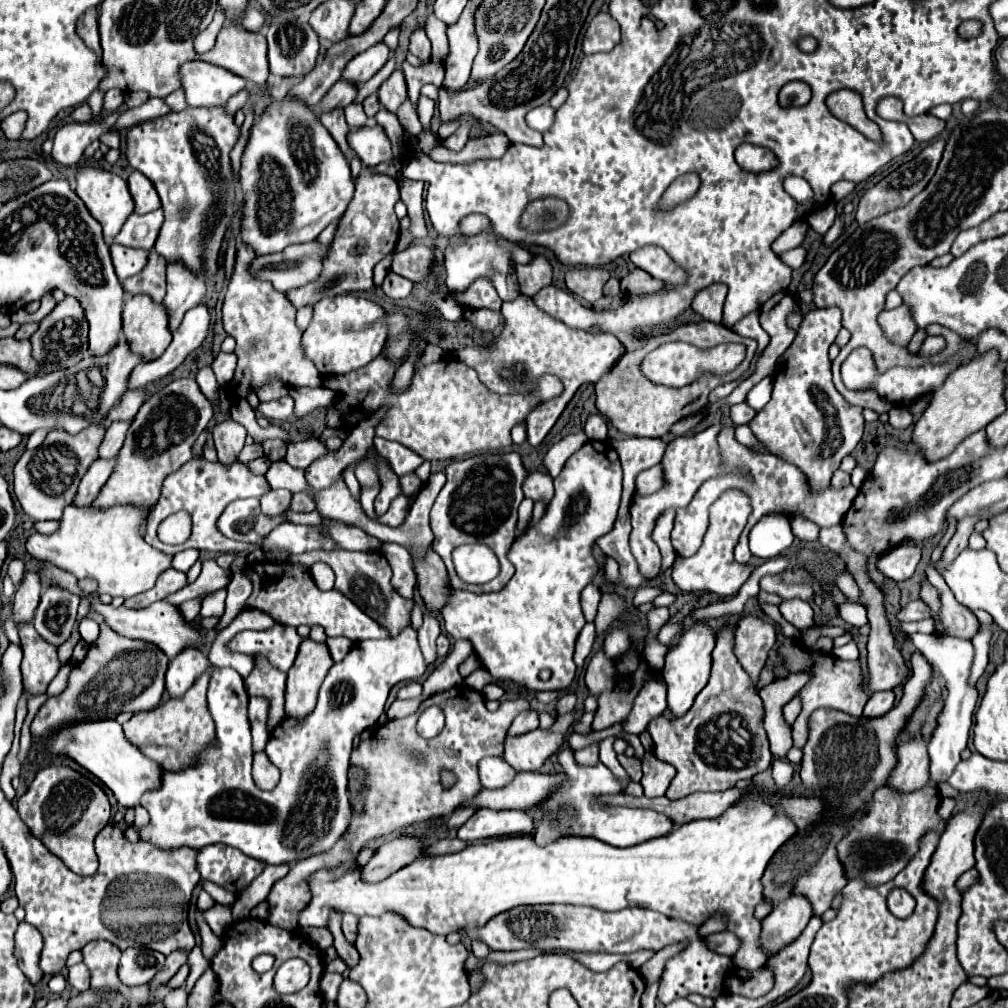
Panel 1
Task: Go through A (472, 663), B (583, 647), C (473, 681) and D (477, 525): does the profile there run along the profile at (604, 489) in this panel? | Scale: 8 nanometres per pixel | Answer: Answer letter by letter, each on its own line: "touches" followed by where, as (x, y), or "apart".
A: touches (478, 657)
B: touches (574, 647)
C: touches (490, 674)
D: touches (504, 585)

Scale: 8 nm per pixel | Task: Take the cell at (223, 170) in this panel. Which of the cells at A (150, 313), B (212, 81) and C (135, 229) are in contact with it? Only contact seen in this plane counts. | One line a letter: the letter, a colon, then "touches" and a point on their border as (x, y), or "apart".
A: apart
B: touches (206, 106)
C: touches (160, 227)

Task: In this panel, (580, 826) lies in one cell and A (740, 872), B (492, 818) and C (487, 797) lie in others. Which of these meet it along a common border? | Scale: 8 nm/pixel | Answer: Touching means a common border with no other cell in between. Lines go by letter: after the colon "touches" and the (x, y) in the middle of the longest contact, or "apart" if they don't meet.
A: touches (599, 839)
B: touches (532, 820)
C: touches (552, 791)

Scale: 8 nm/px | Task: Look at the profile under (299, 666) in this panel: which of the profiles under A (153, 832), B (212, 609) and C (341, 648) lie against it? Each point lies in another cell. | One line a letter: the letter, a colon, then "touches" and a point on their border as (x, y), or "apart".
A: touches (317, 698)
B: apart
C: touches (329, 652)

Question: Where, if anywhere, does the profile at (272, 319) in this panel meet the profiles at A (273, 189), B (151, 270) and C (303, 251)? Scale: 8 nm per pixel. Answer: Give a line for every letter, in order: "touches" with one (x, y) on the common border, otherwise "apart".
A: touches (248, 247)
B: apart
C: touches (263, 280)

